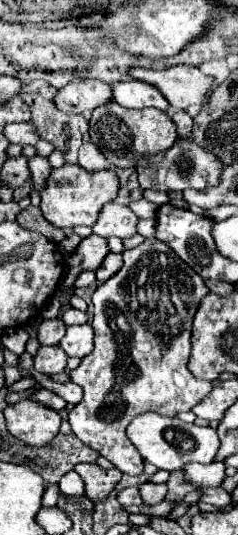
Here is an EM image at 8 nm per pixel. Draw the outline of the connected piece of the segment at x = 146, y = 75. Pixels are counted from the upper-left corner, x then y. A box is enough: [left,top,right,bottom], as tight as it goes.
[130,65,216,111]

